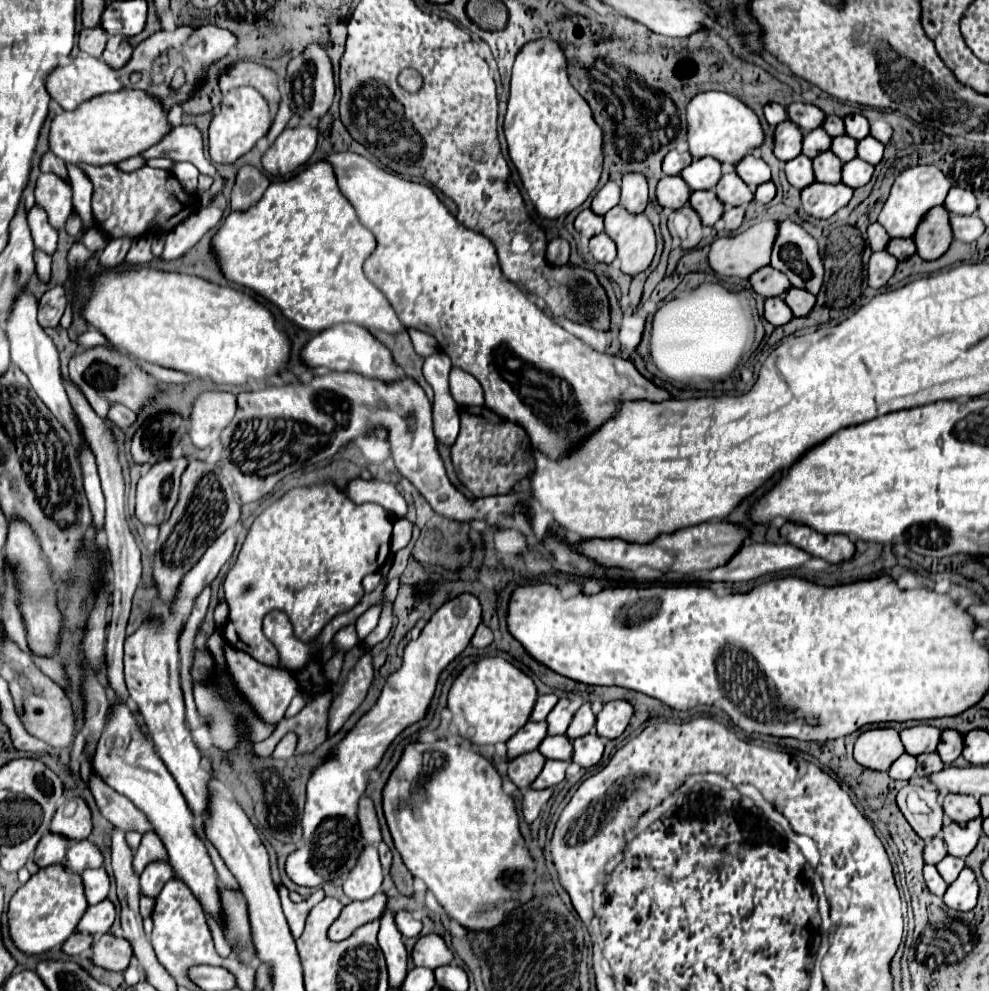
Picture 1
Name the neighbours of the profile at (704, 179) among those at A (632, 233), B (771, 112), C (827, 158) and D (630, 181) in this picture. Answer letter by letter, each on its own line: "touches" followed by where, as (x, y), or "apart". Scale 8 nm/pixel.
A: apart
B: apart
C: apart
D: apart

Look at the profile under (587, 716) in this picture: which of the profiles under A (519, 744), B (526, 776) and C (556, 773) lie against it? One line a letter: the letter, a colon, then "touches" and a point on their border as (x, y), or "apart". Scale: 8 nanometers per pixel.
A: apart
B: apart
C: apart

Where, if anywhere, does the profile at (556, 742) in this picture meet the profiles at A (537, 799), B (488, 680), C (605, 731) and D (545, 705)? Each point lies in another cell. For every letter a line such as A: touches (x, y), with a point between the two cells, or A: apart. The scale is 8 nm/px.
A: apart
B: apart
C: apart
D: apart

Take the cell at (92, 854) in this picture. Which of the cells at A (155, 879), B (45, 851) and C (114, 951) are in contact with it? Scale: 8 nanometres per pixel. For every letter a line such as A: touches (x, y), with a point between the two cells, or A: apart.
A: apart
B: touches (65, 853)
C: apart

